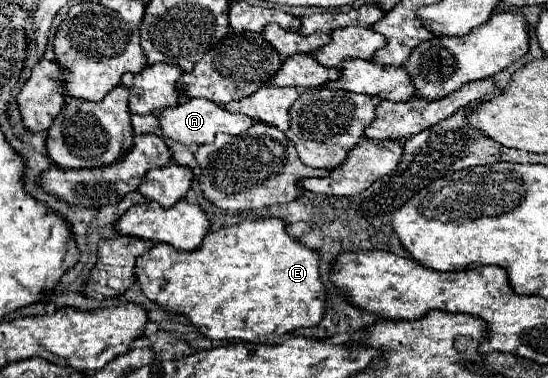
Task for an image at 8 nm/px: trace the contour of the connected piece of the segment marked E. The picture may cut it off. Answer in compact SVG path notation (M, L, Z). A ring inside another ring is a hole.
M245 219L237 225L211 231L195 251L177 251L167 243L155 243L155 247L137 257L135 279L147 299L161 305L167 313L189 317L199 333L213 341L255 343L273 339L301 327L315 327L325 313L319 257L315 251L289 237L281 219Z

